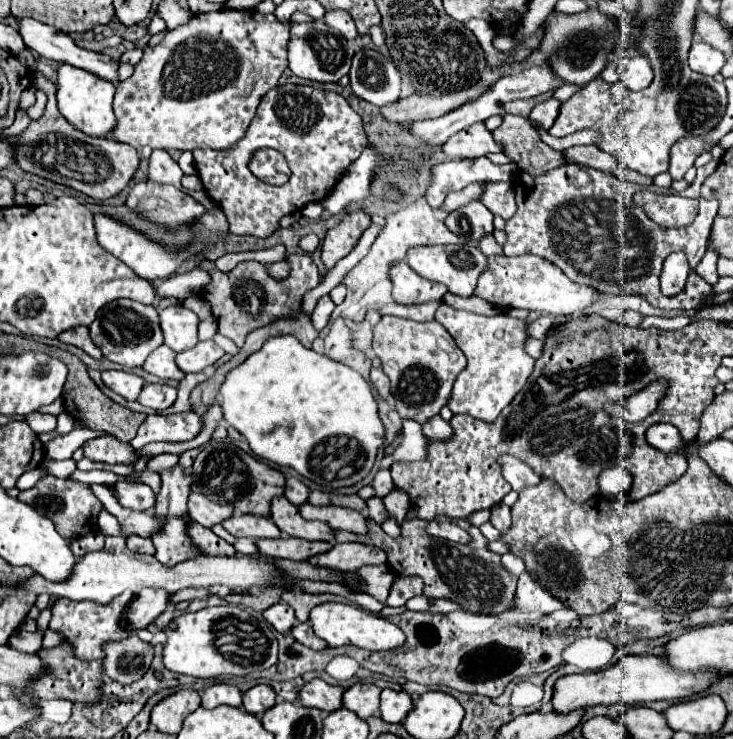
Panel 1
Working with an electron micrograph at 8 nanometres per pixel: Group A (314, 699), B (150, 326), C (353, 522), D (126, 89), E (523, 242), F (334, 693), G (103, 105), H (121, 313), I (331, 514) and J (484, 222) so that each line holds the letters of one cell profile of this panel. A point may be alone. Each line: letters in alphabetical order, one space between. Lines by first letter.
A F
B H
C I
D
E
G
J

